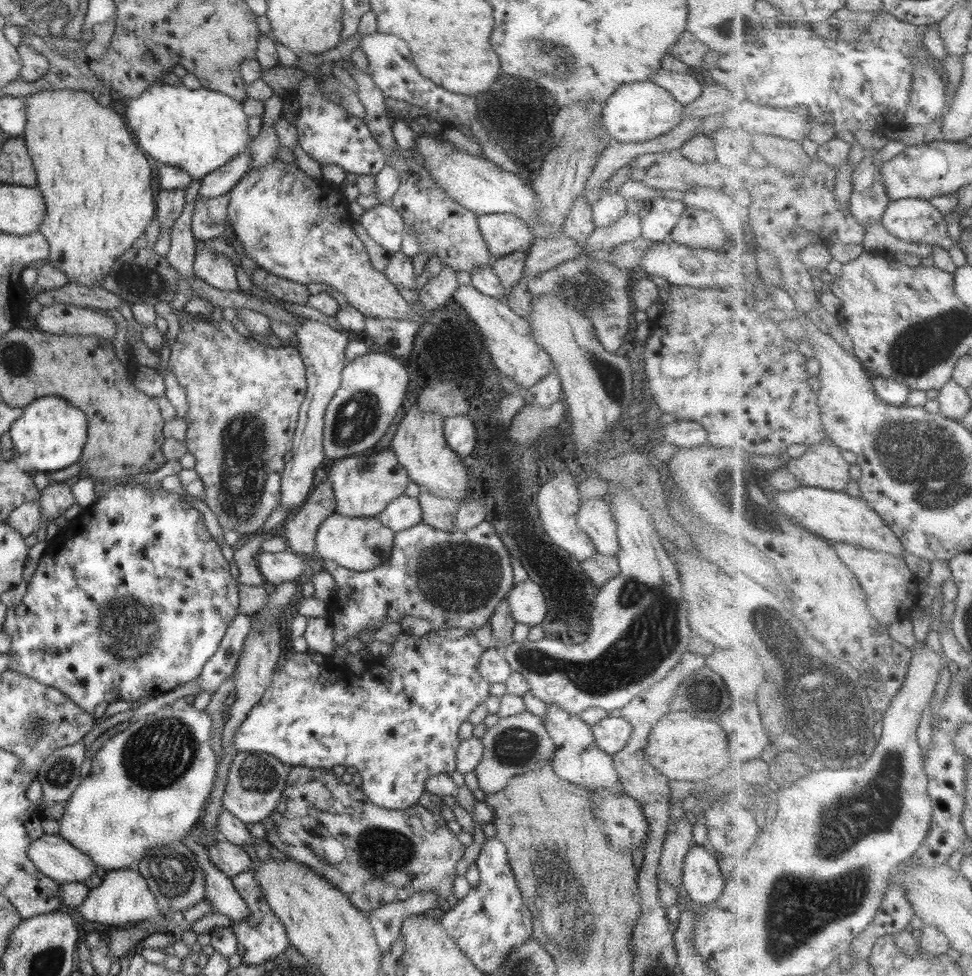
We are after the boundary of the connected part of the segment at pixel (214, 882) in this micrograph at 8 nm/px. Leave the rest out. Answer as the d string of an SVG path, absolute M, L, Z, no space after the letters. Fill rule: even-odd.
M204 812L188 836L182 840L182 843L188 847L188 850L196 853L196 862L204 871L204 899L208 900L212 912L220 912L235 922L246 920L250 916L250 909L248 909L246 901L235 889L231 877L226 876L214 866L209 858L207 846L200 842L200 838L204 836L204 820L202 817L204 817Z

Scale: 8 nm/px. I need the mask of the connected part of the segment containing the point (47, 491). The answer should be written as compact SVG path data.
M52 482L41 490L39 500L45 523L50 523L74 504L74 493L67 483Z

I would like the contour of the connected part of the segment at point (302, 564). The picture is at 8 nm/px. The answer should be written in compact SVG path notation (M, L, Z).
M262 551L255 557L259 571L274 586L282 582L297 582L300 572L324 570L324 560L315 556L305 557L285 552Z

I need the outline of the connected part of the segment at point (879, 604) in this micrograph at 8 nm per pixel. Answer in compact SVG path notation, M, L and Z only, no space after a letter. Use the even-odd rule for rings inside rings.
M846 542L833 543L833 546L837 548L843 562L850 565L858 579L861 580L869 595L868 603L870 603L870 611L874 613L874 617L882 621L884 625L893 625L895 622L910 616L922 595L919 586L920 580L910 570L905 556L869 550L869 548L847 544Z

